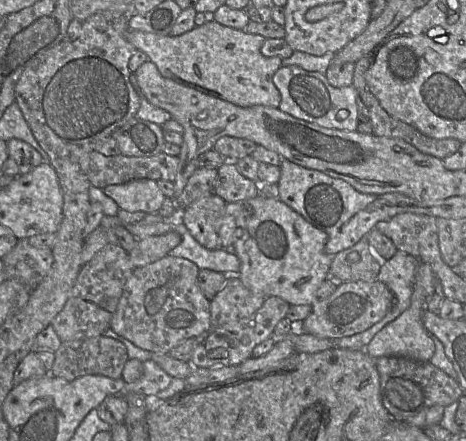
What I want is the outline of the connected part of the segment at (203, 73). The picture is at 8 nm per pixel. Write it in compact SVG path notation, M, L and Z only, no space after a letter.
M214 20L178 36L128 30L128 41L148 56L163 77L241 107L263 105L278 108L281 95L273 83L273 75L282 67L282 58L266 57L261 53L265 40L261 35L248 34L243 30L226 27Z

